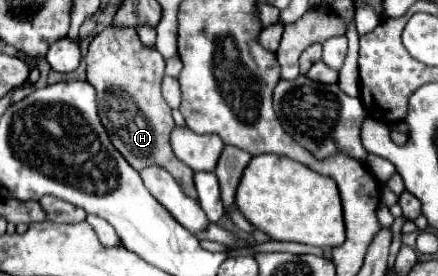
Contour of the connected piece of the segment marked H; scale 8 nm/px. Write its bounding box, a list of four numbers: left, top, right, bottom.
[85,26,195,198]

